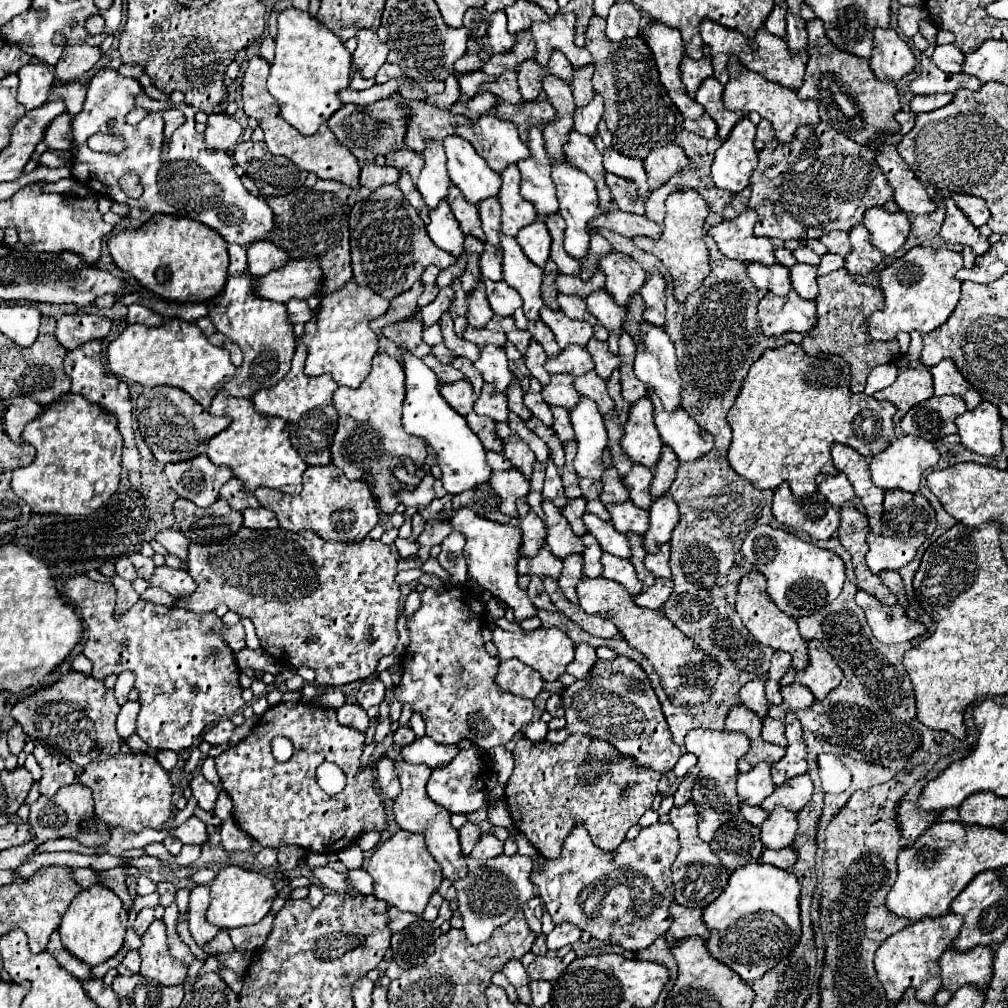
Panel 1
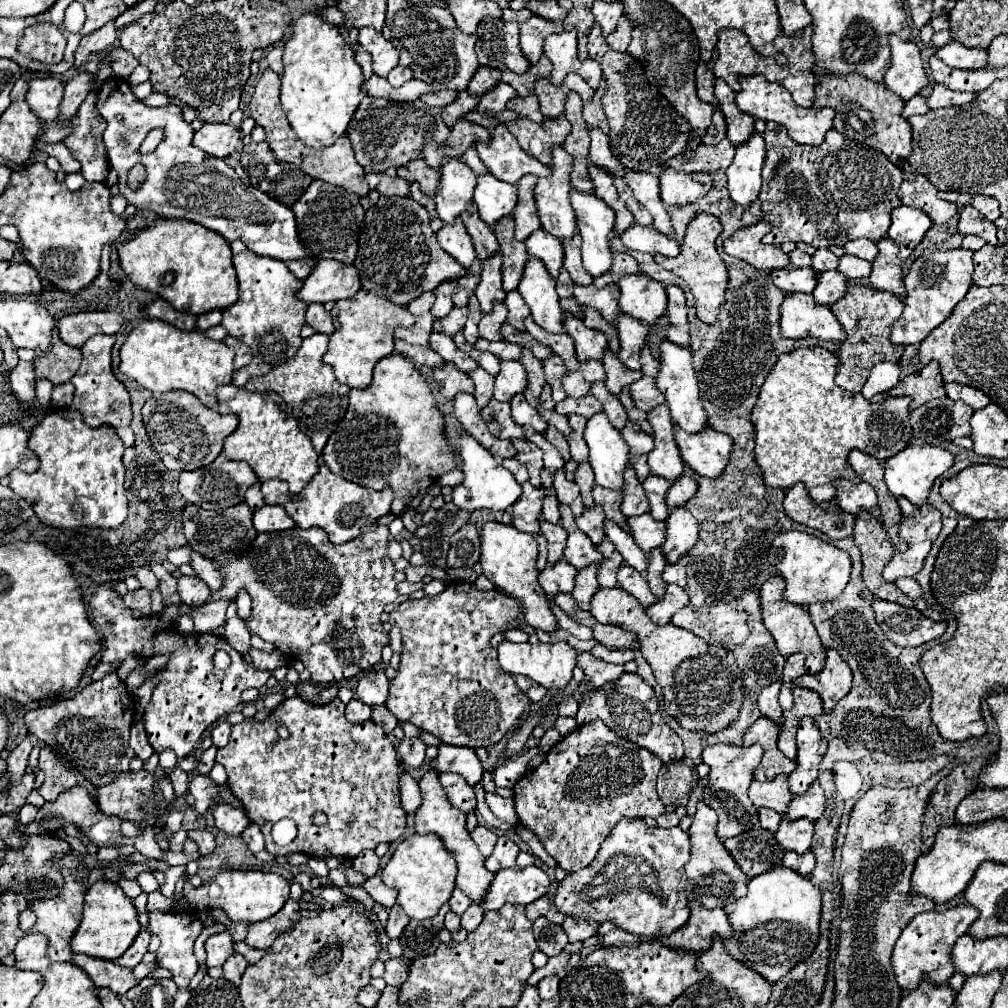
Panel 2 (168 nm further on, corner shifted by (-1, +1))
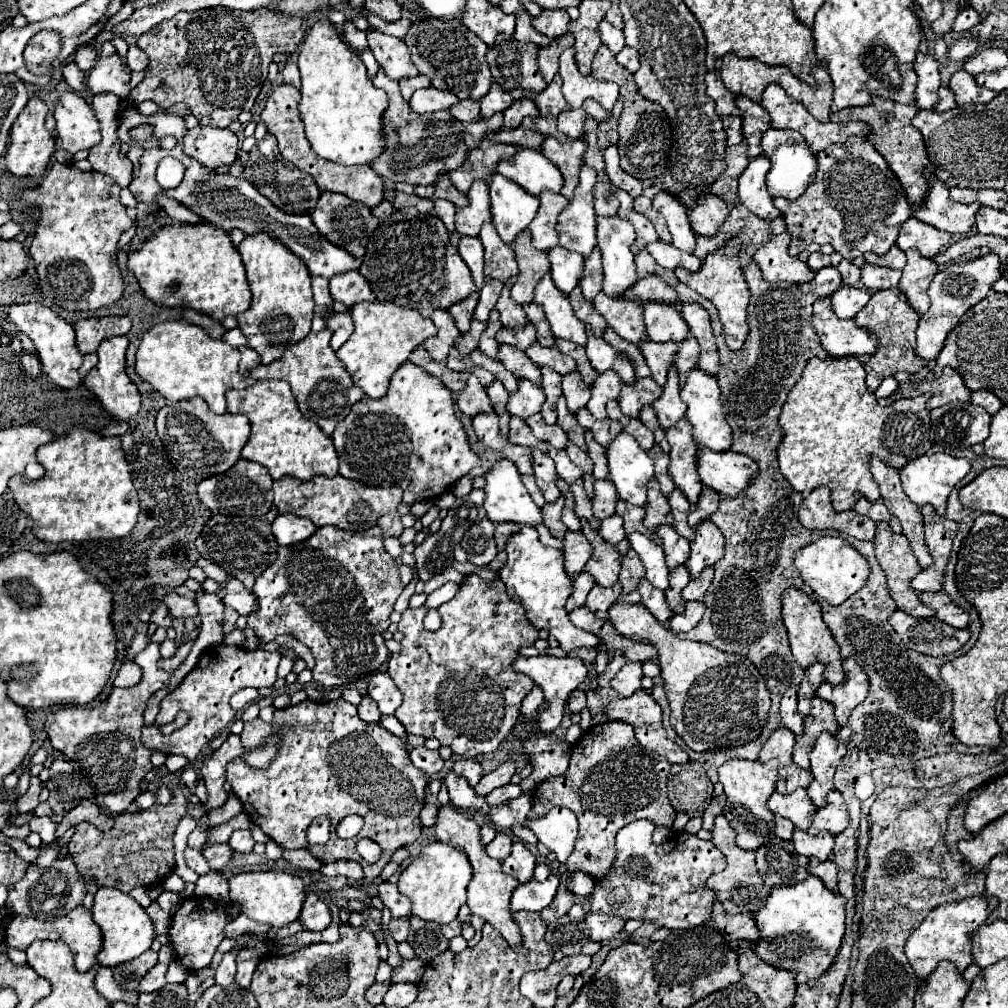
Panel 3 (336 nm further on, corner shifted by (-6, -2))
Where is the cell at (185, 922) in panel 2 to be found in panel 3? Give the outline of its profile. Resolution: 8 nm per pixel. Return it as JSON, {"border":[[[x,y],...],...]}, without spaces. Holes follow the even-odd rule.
{"border":[[[189,897],[185,903],[177,909],[177,913],[171,919],[169,927],[169,941],[173,949],[177,951],[181,963],[189,971],[199,971],[209,967],[213,953],[217,951],[219,943],[225,939],[225,925],[231,923],[241,913],[237,903],[217,903],[207,897]]]}

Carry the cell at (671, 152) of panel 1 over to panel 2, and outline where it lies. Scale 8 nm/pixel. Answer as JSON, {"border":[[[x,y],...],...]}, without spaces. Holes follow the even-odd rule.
{"border":[[[662,166],[660,172],[660,198],[664,204],[688,204],[702,198],[710,186],[712,176],[708,172],[676,172],[670,166]]]}

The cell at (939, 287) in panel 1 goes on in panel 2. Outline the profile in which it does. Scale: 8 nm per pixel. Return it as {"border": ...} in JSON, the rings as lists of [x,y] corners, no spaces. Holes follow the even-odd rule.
{"border":[[[964,248],[928,252],[916,258],[904,276],[904,286],[906,286],[904,312],[892,324],[890,342],[894,346],[920,344],[928,332],[932,332],[946,318],[950,318],[954,306],[966,296],[972,284],[970,274],[972,274],[972,252]]]}

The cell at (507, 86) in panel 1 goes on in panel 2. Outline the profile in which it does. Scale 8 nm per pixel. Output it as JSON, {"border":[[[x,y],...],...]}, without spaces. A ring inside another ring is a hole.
{"border":[[[528,94],[524,98],[520,98],[520,96],[512,98],[508,102],[508,108],[514,110],[518,116],[528,116],[534,122],[542,122],[544,120],[544,116],[540,114],[540,108],[538,108],[538,102],[536,102],[534,94]]]}

